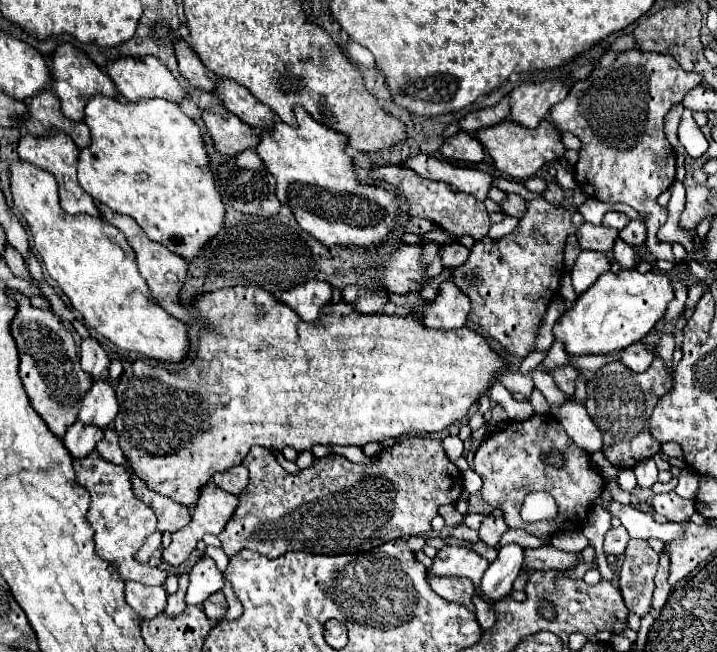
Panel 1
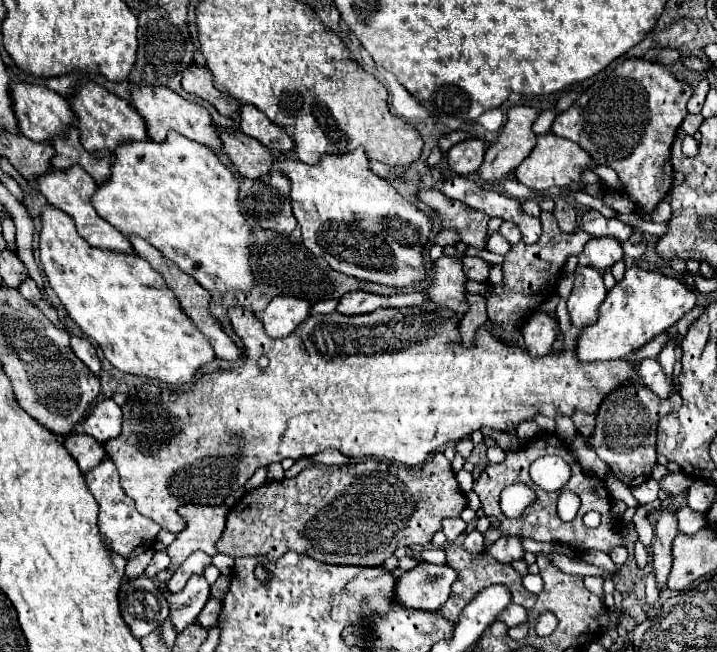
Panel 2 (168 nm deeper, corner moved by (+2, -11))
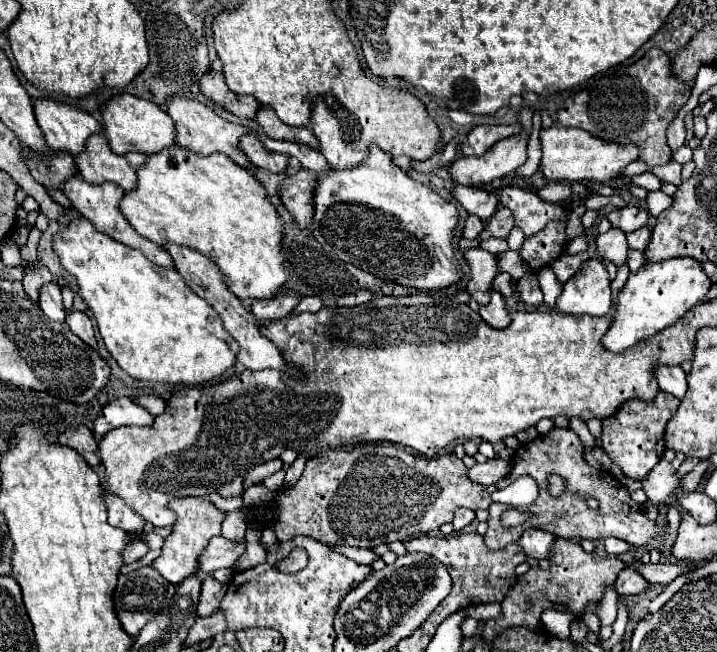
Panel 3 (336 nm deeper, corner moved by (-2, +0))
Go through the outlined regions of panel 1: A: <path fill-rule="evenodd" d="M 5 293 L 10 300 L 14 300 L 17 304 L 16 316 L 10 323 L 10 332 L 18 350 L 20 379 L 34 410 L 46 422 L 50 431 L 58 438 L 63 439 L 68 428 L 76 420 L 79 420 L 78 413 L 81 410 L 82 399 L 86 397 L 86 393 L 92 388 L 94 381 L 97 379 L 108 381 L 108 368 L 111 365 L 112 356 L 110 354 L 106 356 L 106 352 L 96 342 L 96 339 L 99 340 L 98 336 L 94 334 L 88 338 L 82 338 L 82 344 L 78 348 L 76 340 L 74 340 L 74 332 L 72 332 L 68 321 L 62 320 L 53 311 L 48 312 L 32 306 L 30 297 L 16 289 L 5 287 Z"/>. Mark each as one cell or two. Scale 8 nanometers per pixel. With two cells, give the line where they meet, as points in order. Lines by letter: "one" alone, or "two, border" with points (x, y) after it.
A: two, border (79, 348), (78, 354), (81, 368), (96, 379)

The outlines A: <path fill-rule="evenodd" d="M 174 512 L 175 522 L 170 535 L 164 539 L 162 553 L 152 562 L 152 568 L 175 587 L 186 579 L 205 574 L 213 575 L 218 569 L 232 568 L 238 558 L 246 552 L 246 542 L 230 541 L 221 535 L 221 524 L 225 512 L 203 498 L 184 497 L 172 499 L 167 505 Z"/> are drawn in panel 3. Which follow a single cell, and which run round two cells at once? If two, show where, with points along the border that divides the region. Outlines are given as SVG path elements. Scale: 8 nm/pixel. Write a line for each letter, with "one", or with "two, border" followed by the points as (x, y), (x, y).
A: two, border (221, 535), (212, 538), (201, 552), (198, 558), (199, 575)

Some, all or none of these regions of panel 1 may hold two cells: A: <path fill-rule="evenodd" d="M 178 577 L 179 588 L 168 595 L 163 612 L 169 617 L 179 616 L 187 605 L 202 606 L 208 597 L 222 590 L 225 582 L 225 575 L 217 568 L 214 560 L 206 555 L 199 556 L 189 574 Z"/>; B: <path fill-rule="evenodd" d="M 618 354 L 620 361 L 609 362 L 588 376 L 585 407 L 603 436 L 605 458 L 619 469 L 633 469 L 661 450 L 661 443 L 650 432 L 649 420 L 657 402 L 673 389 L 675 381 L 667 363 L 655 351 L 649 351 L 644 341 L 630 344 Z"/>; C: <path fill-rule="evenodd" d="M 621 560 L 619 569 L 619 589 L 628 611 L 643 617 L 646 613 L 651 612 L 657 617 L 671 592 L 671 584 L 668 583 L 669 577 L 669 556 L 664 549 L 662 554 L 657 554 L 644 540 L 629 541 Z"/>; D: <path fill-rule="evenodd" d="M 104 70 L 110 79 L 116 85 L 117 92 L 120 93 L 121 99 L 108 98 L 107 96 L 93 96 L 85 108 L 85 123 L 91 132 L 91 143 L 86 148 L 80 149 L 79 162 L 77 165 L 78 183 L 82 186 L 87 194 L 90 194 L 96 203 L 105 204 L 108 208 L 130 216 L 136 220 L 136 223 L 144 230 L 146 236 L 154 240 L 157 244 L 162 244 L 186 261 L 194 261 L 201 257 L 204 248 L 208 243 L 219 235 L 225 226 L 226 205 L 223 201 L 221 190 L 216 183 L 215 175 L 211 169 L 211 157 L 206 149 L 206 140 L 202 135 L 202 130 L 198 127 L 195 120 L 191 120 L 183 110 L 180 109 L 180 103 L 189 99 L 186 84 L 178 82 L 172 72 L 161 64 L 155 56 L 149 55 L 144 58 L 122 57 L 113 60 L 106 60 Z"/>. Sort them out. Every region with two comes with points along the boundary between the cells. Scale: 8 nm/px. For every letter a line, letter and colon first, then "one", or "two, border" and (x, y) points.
A: two, border (189, 574), (184, 595), (184, 601), (187, 604)
B: two, border (656, 354), (649, 367), (643, 372), (634, 371), (620, 361)
C: two, border (659, 555), (653, 578), (654, 587), (650, 611)
D: two, border (121, 98), (134, 102), (140, 99), (162, 97), (179, 105)

